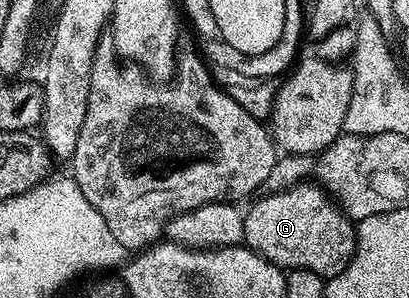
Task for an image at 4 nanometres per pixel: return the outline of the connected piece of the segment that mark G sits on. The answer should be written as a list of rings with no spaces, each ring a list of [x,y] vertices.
[[[304,182],[288,192],[262,195],[255,202],[243,214],[243,244],[256,254],[284,270],[313,270],[313,274],[324,278],[341,274],[349,266],[355,253],[356,225],[318,183]]]

